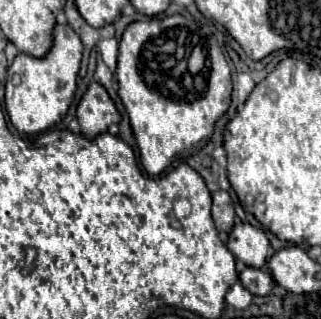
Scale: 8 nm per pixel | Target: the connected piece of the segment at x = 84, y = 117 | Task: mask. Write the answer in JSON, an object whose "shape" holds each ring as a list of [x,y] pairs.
{"shape":[[[90,83],[80,105],[78,105],[78,123],[84,137],[94,139],[98,133],[106,133],[112,123],[120,123],[120,113],[100,83]]]}

